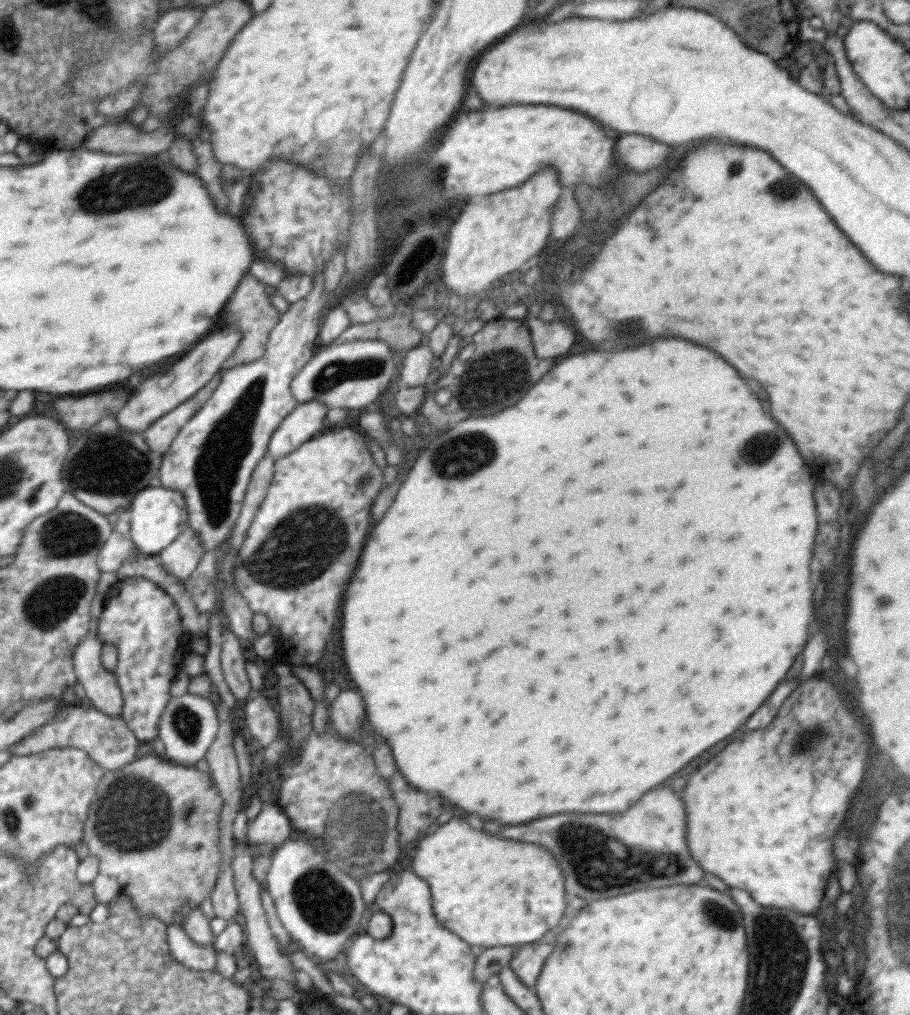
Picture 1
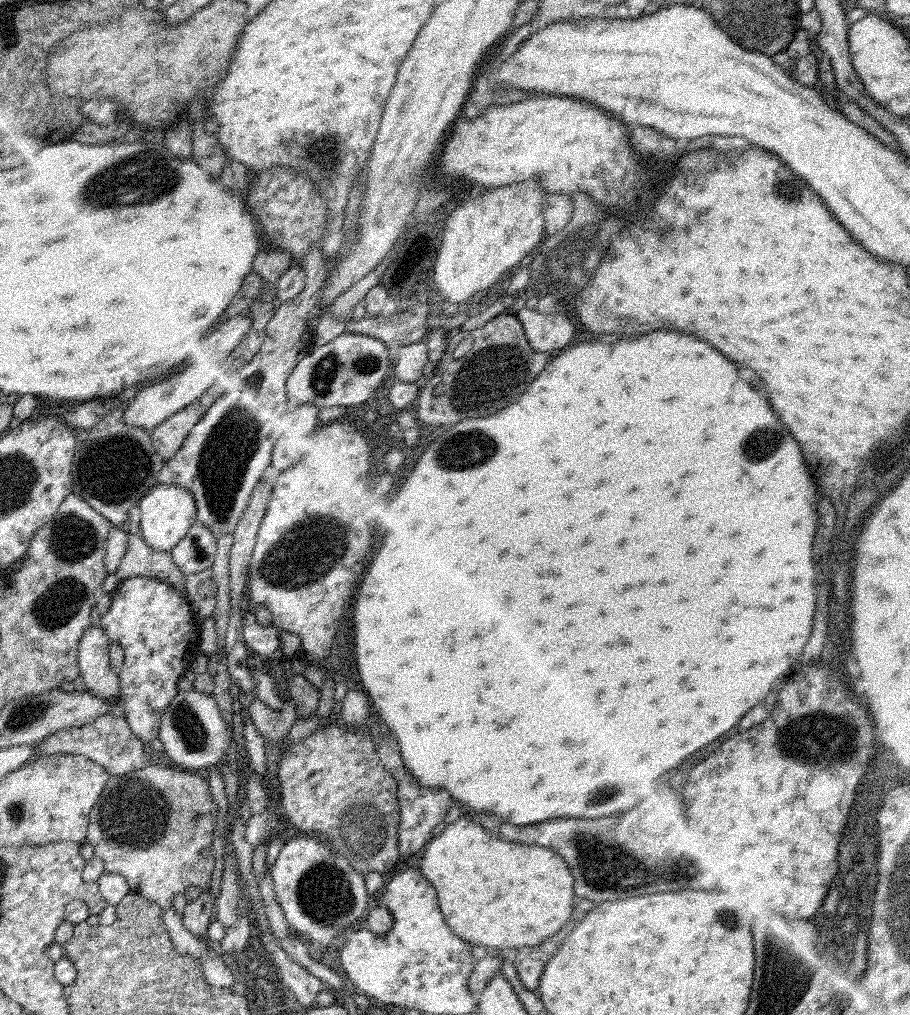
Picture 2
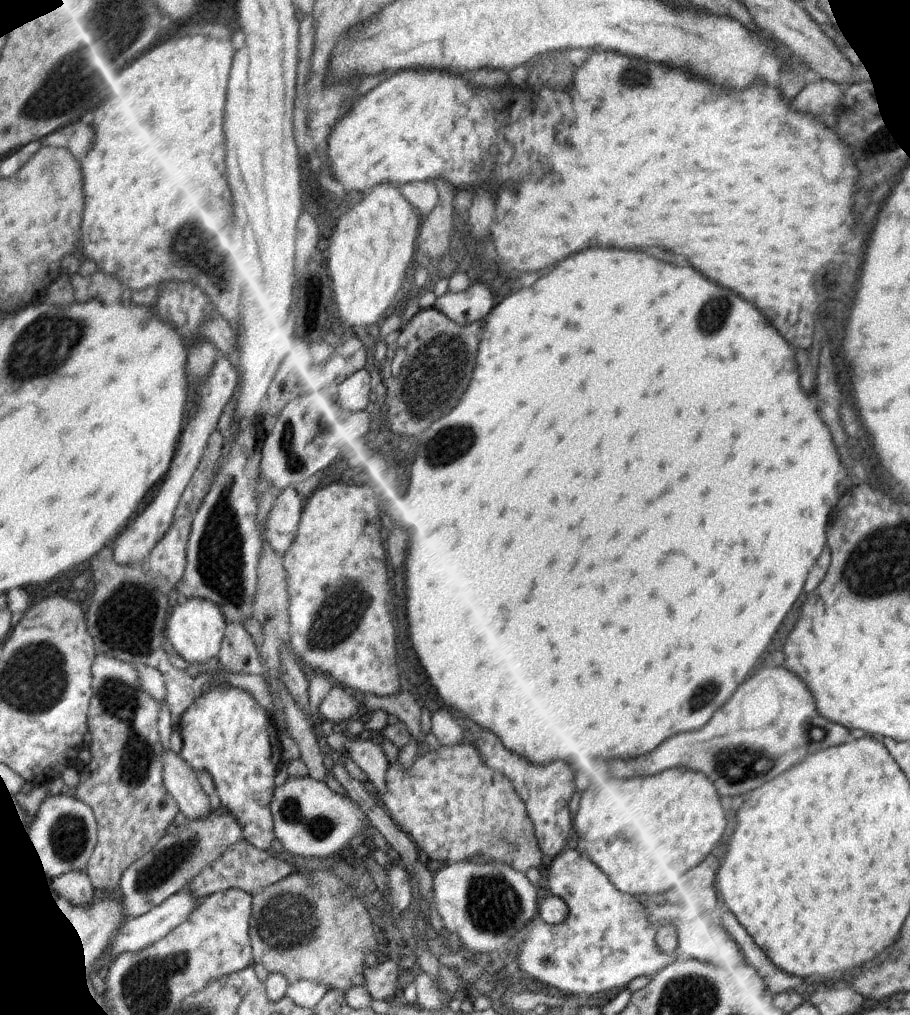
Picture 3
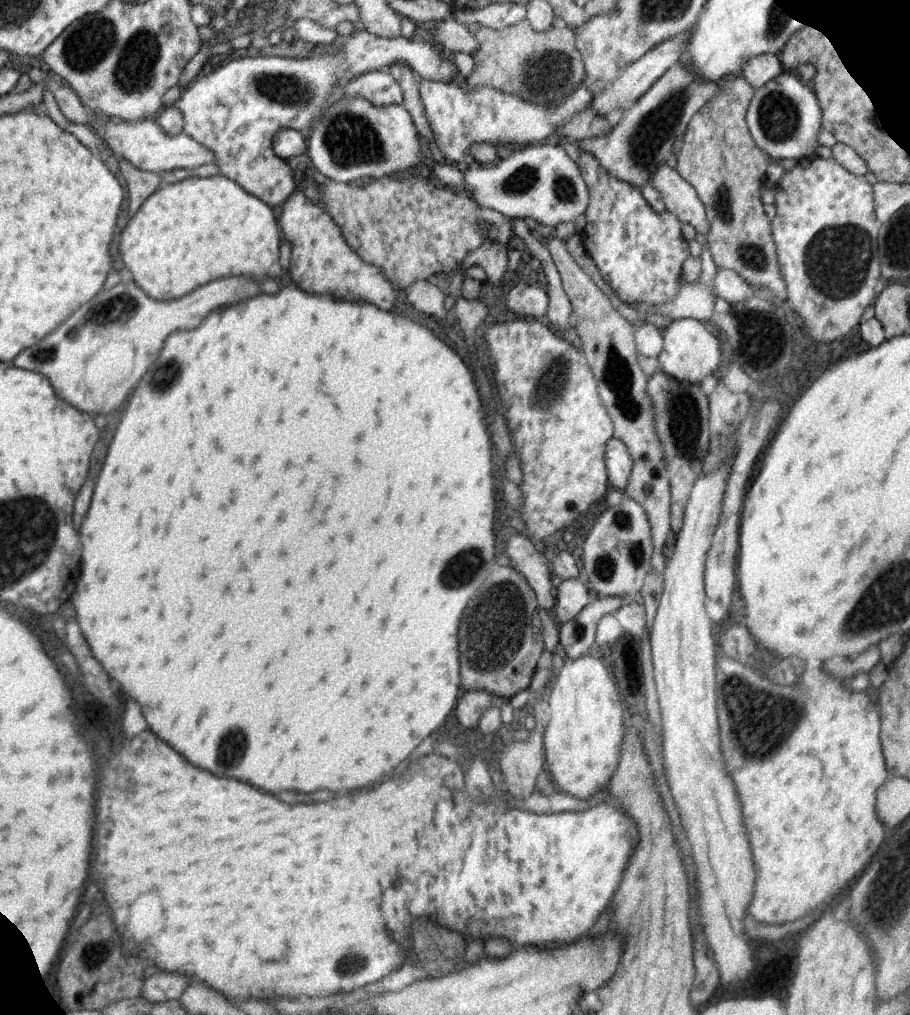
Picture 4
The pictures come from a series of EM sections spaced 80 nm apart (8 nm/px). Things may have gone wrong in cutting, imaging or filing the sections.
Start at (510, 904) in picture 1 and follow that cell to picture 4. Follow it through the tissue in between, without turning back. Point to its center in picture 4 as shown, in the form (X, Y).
(183, 235)

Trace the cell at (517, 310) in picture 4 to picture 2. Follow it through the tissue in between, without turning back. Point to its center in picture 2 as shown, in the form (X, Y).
(264, 642)

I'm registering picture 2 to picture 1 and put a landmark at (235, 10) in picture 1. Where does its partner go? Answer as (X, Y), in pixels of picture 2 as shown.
(231, 6)

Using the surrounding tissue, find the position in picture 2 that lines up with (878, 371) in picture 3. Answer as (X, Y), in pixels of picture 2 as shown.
(894, 563)

